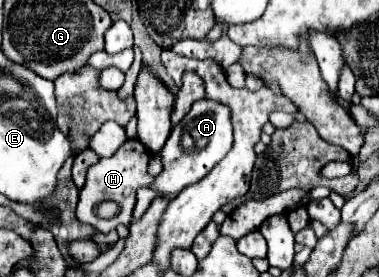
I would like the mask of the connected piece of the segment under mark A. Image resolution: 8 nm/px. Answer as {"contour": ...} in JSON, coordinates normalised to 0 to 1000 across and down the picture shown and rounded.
{"contour":[[[528,357],[517,379],[507,379],[501,408],[464,451],[427,538],[427,588],[433,617],[406,646],[401,682],[422,690],[427,704],[464,711],[485,675],[528,653],[538,632],[549,632],[565,596],[591,574],[591,552],[612,531],[617,487],[612,487],[612,401],[602,379],[559,365],[559,357]]]}

